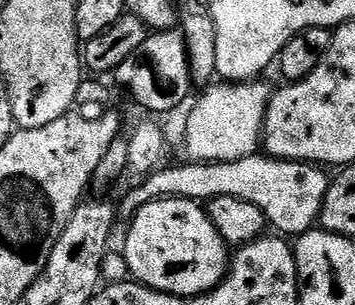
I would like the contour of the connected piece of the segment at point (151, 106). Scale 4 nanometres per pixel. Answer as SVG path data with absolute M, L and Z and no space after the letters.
M180 30L155 31L146 34L143 45L123 61L115 72L117 83L141 107L146 107L146 112L173 111L185 103L189 95L191 80L189 77L189 62L187 61L187 45Z

